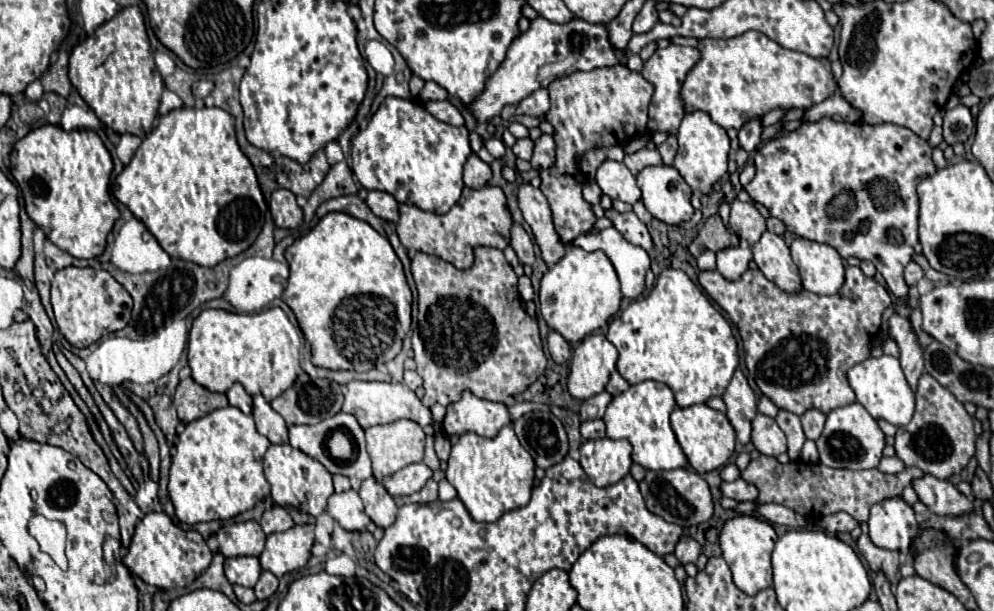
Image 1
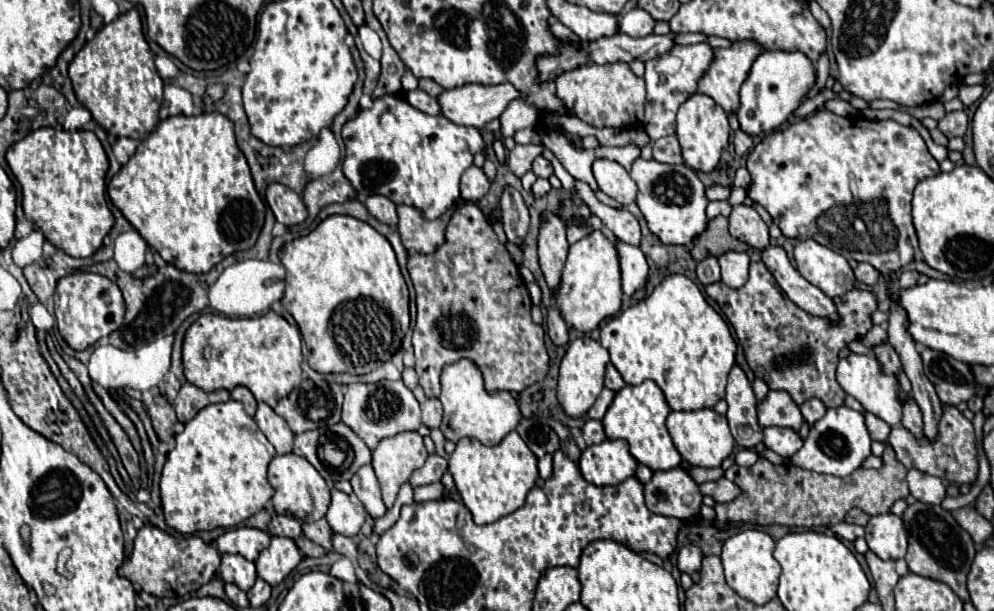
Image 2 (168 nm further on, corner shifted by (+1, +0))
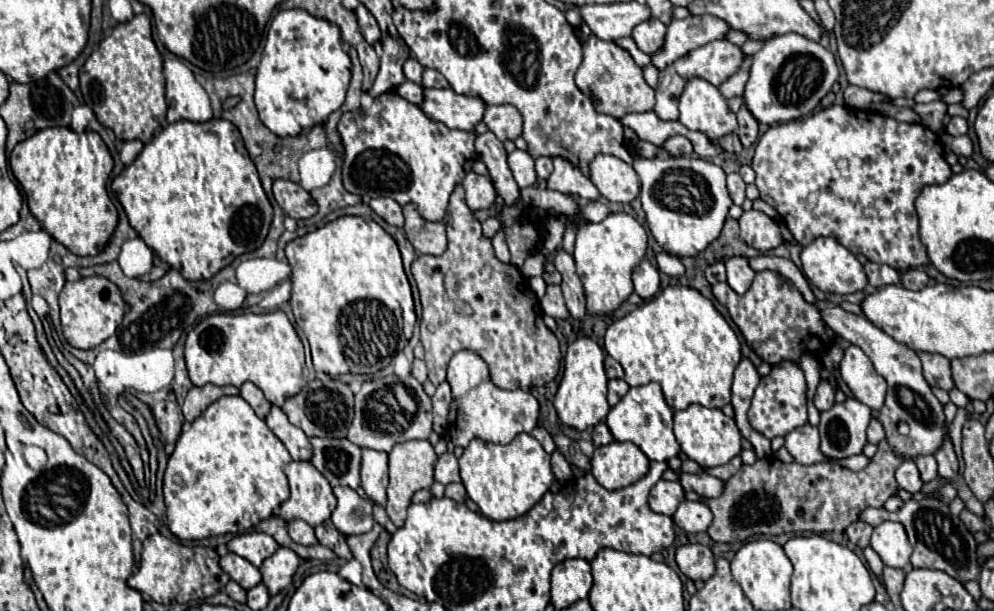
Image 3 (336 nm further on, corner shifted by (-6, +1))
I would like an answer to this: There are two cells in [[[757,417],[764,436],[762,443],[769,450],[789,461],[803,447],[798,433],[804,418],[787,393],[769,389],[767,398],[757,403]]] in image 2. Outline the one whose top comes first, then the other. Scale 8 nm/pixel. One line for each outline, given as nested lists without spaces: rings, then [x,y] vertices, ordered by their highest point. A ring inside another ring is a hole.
[[[769,389],[767,398],[757,403],[757,417],[762,429],[778,426],[799,433],[804,418],[795,402],[787,393]]]
[[[768,426],[762,431],[764,436],[762,443],[787,461],[803,447],[804,441],[794,430]]]

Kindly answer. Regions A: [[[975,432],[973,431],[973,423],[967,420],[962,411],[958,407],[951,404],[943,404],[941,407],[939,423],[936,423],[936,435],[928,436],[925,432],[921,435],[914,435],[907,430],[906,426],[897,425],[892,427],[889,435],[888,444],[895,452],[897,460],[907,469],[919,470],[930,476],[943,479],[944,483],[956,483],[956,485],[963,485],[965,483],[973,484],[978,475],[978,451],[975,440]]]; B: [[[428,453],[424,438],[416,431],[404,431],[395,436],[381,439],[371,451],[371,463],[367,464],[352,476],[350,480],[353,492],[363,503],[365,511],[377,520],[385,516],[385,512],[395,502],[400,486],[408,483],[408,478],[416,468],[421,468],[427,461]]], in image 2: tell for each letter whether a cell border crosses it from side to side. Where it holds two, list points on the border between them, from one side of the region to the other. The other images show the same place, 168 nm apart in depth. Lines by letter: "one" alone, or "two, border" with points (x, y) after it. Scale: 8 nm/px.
A: one
B: two, border (370, 464), (376, 477), (383, 503), (388, 508)

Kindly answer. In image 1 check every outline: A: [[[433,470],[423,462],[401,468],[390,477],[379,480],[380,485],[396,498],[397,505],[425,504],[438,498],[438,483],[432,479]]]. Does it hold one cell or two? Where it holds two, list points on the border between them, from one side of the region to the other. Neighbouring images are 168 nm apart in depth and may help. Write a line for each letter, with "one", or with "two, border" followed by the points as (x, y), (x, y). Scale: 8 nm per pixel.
A: two, border (431, 479), (414, 493), (396, 498)

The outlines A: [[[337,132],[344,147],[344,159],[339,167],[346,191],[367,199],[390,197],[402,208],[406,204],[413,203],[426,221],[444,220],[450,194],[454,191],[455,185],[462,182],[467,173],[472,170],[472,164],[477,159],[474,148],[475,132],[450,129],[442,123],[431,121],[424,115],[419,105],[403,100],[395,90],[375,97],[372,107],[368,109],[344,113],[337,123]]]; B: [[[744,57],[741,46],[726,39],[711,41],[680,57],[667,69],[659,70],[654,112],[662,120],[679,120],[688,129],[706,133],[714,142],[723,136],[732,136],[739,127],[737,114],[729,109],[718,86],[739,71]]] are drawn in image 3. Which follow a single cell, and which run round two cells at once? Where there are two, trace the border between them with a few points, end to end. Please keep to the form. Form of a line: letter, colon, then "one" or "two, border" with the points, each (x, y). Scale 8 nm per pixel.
A: one
B: two, border (717, 87), (704, 78), (692, 76), (685, 83), (678, 97), (679, 119)

